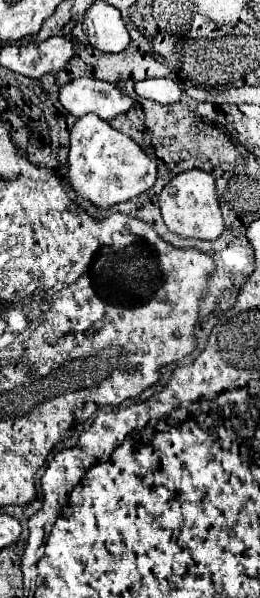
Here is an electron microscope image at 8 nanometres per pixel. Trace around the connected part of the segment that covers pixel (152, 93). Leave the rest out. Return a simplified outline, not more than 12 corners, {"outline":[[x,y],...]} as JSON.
{"outline":[[167,78],[143,80],[135,92],[159,104],[179,102],[183,90]]}

